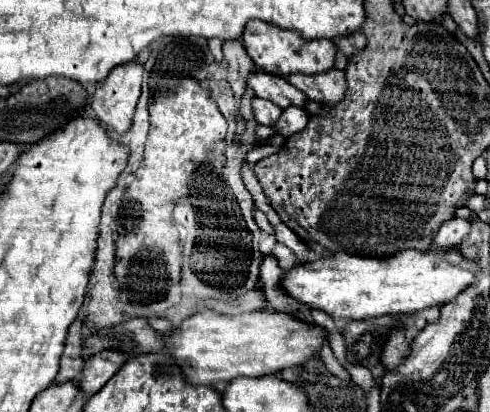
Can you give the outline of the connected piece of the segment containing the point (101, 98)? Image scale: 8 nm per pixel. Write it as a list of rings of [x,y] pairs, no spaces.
[[[133,59],[115,67],[109,77],[97,83],[91,95],[91,109],[97,121],[115,133],[127,133],[133,123],[135,105],[141,95],[143,65]]]

